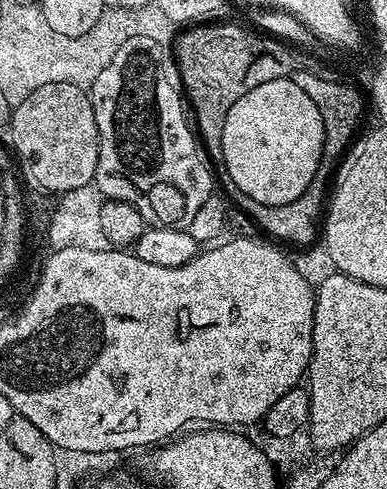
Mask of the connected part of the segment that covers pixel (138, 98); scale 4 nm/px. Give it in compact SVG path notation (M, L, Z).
M138 35L136 38L127 38L126 43L122 43L120 48L118 48L117 54L114 55L110 63L107 64L105 71L98 79L95 79L90 88L92 106L94 107L94 119L98 123L98 139L100 140L98 143L98 167L96 168L94 184L104 199L133 205L138 211L138 215L142 215L142 219L149 226L174 225L180 227L185 223L192 222L194 215L198 215L202 203L206 203L206 199L213 196L214 193L214 189L212 189L212 169L208 166L210 157L209 154L202 151L197 134L190 124L190 117L186 112L185 102L182 100L180 73L176 69L177 58L175 56L172 57L172 53L173 50L171 48L154 43L151 38L141 35Z

